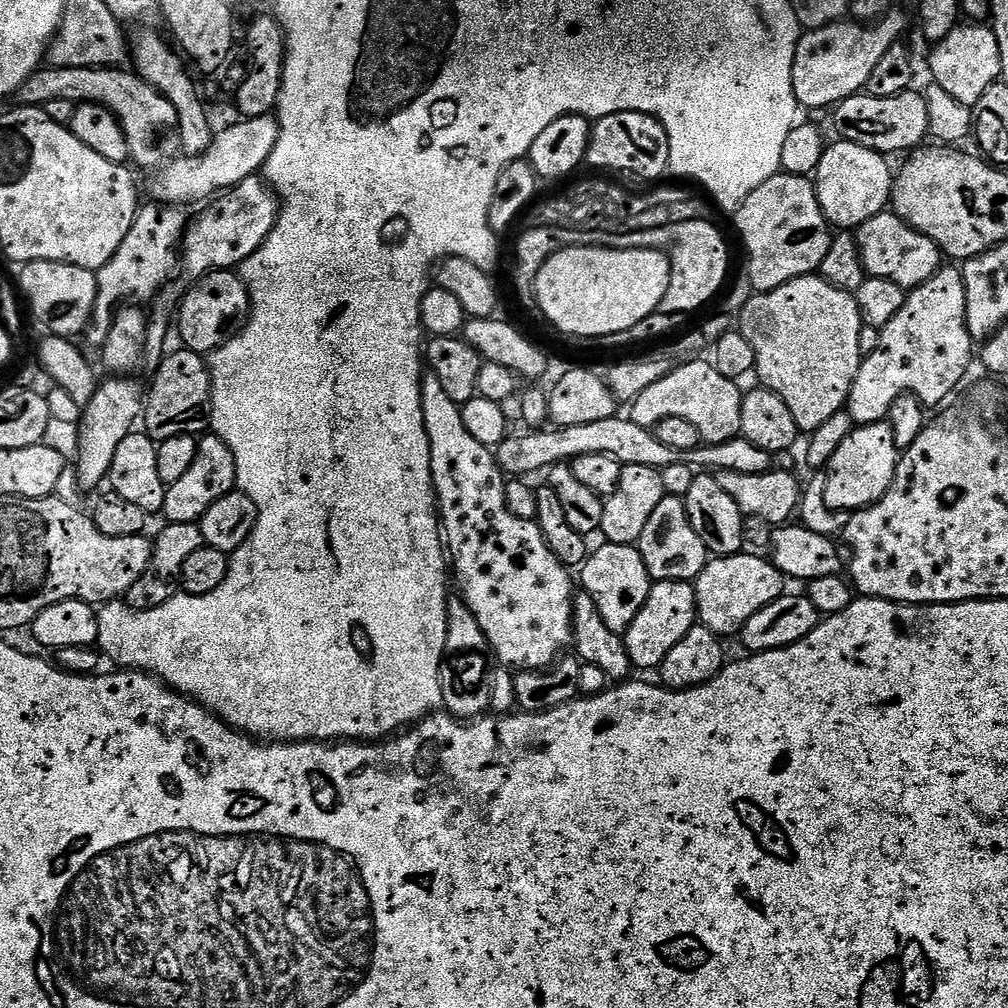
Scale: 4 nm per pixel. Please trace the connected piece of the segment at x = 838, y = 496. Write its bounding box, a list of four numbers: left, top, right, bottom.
[824,421,900,512]

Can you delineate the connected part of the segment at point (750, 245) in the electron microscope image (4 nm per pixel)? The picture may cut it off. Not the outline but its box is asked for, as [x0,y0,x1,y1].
[734,174,833,292]

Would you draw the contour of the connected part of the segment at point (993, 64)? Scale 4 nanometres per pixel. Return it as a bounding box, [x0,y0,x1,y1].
[928,22,1002,109]

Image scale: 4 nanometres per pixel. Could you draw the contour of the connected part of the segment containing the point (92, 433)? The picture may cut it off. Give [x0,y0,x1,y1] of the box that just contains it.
[76,378,142,488]

